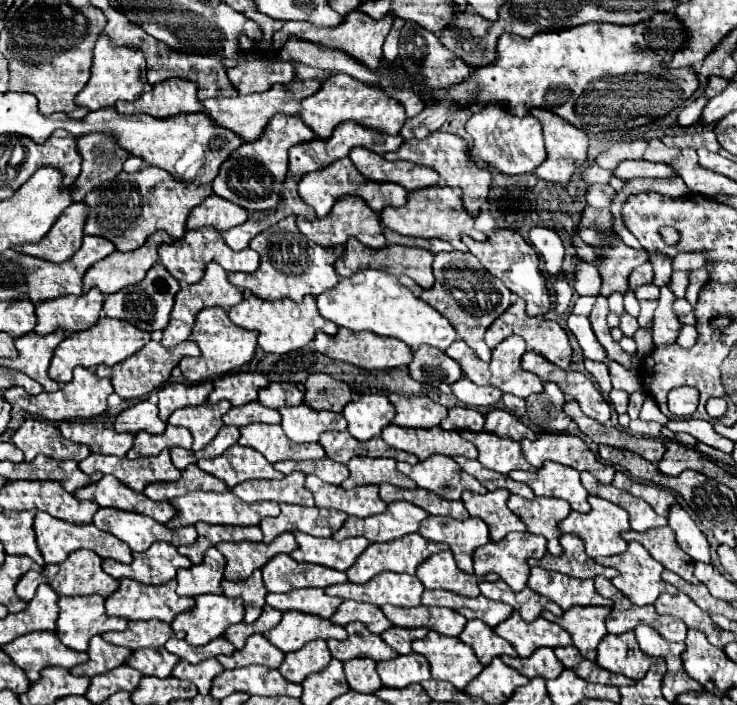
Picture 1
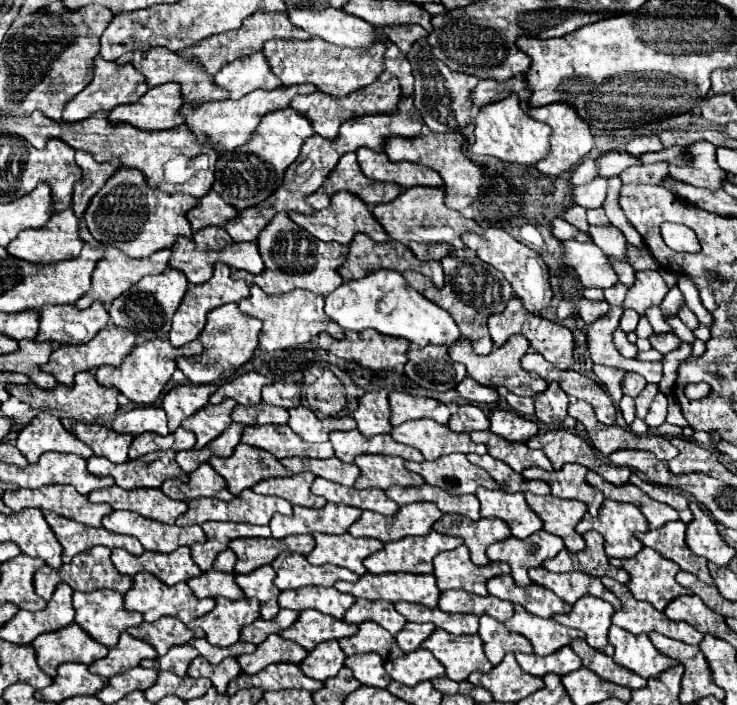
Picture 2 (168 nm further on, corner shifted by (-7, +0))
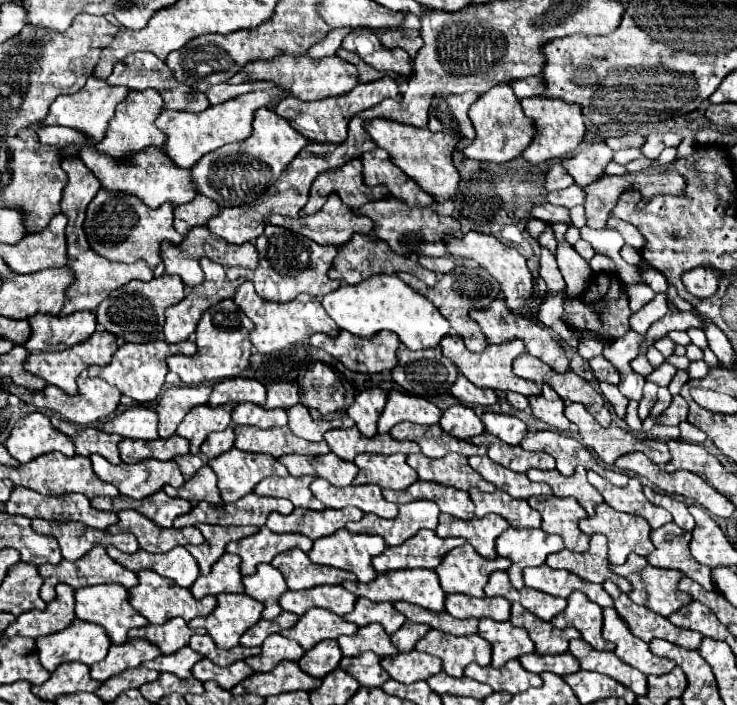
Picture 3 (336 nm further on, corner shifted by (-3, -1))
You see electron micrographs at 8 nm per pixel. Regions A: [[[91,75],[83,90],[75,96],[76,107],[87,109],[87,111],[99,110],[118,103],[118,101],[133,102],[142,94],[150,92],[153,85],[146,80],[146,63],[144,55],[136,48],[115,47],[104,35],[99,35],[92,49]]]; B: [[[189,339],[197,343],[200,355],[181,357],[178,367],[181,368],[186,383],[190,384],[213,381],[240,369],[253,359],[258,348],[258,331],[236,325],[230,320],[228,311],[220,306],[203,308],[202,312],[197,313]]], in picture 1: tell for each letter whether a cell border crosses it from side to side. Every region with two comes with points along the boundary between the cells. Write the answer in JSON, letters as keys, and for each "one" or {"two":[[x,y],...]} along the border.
{"A":"one","B":"one"}

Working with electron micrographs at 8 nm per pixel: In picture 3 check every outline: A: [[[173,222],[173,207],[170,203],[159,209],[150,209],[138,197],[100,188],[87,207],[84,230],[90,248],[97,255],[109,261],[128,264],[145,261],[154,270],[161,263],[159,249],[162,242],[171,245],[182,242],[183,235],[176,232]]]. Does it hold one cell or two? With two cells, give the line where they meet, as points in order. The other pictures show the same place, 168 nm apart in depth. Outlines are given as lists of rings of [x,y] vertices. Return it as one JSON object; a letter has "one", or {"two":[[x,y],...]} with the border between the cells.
{"A":"one"}

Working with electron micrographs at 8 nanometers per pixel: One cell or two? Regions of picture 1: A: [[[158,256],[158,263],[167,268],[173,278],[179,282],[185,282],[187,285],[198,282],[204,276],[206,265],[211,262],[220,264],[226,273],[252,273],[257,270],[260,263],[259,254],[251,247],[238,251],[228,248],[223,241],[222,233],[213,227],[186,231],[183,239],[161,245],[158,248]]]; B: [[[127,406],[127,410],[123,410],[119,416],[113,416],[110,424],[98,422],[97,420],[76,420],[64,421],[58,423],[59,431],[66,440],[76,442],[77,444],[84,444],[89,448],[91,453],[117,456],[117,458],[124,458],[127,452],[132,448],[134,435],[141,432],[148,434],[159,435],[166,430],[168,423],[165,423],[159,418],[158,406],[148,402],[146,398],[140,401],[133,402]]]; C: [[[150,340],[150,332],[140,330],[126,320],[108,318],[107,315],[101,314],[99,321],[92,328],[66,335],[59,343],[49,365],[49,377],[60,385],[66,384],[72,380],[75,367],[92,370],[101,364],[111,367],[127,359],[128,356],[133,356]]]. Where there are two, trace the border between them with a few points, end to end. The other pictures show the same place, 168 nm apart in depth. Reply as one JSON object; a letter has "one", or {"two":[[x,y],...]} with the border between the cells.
{"A":"one","B":{"two":[[110,423],[117,431],[130,432],[133,435]]},"C":"one"}

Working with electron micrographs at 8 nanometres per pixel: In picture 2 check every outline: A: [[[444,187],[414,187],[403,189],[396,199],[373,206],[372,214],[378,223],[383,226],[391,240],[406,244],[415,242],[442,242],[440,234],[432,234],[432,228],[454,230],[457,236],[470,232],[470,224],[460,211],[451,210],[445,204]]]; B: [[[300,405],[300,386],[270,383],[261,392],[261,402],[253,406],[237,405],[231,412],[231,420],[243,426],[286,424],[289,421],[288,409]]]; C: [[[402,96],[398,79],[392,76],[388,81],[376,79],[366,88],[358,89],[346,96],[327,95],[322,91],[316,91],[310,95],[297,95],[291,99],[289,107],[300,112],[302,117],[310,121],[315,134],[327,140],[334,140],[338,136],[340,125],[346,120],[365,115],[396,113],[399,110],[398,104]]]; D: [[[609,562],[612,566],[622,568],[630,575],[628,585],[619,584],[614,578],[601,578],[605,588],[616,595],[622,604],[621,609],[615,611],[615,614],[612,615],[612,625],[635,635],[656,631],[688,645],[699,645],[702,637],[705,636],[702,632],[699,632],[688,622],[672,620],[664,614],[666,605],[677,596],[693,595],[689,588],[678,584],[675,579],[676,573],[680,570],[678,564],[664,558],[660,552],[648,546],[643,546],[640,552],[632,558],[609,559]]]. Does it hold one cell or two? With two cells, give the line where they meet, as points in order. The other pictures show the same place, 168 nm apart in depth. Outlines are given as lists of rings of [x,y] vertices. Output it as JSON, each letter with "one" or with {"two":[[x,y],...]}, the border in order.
{"A":"one","B":{"two":[[261,401],[263,400],[269,405],[277,405],[287,409]]},"C":"one","D":{"two":[[627,585],[629,591],[637,599],[646,601],[663,611]]}}

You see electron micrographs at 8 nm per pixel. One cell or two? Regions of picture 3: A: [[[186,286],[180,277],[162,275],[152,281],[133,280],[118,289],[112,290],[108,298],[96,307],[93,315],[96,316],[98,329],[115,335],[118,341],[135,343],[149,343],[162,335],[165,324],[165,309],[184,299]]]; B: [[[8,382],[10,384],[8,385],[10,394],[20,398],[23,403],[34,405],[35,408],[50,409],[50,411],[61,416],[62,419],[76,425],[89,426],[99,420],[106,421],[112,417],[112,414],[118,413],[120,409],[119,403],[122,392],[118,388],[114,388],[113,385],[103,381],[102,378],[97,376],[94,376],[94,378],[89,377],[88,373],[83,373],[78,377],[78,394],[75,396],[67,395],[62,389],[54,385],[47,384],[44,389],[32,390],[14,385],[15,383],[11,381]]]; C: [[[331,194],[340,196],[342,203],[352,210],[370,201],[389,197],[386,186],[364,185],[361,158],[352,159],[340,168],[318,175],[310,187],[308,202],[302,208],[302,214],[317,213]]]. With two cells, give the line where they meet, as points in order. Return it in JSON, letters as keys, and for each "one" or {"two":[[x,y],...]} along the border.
{"A":"one","B":"one","C":"one"}

